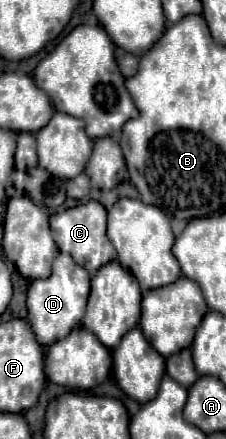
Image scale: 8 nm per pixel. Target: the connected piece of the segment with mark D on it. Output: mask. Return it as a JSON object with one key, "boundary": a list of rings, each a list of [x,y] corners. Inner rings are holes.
{"boundary":[[[59,253],[53,261],[53,273],[47,279],[33,279],[27,293],[27,323],[31,325],[37,341],[45,347],[65,337],[73,325],[81,325],[85,315],[85,301],[89,297],[89,273],[77,265],[69,253]]]}

